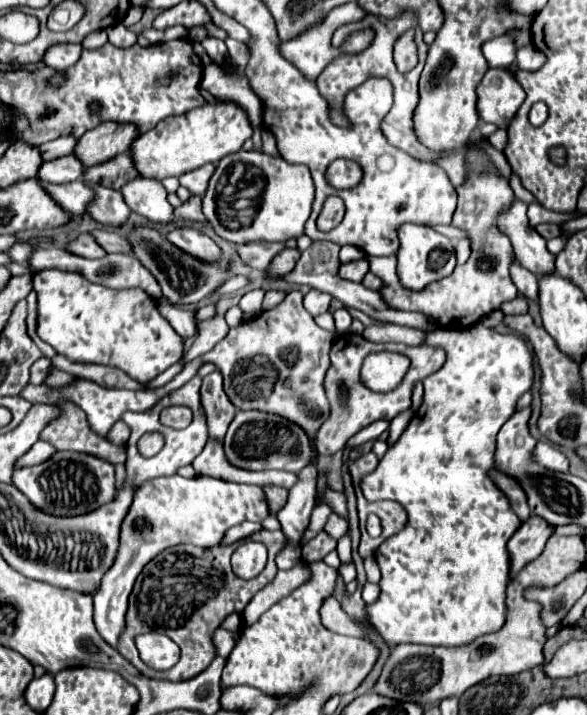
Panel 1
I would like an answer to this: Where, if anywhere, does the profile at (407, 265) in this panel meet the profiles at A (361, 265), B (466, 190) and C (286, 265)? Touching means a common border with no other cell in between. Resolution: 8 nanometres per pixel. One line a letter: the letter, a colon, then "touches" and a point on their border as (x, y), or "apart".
A: apart
B: touches (424, 285)
C: apart

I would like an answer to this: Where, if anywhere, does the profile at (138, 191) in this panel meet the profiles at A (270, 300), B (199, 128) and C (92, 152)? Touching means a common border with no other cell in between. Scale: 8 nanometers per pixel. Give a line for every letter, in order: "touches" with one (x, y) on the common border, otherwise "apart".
A: apart
B: touches (150, 177)
C: apart

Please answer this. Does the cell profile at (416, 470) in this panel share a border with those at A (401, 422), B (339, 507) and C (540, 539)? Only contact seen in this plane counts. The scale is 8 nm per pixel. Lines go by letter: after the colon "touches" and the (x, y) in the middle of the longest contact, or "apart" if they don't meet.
A: touches (402, 431)
B: apart
C: touches (508, 549)

